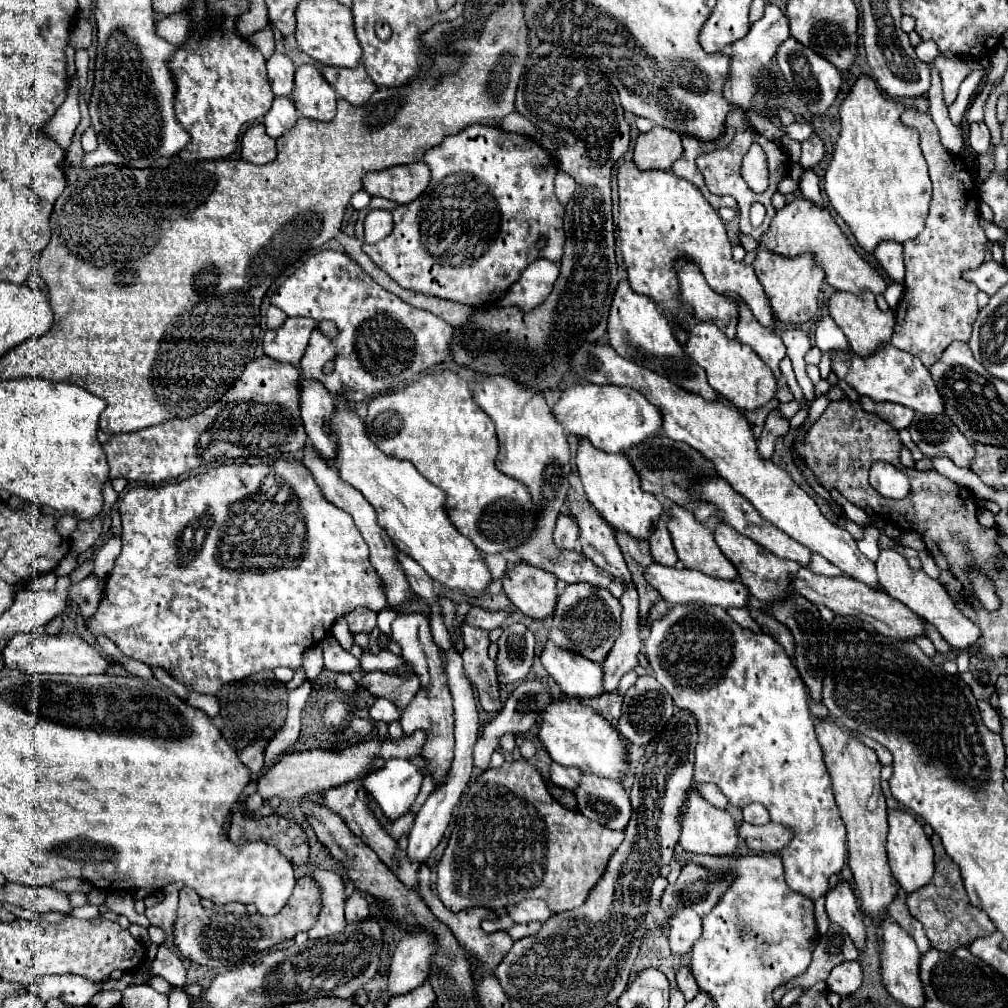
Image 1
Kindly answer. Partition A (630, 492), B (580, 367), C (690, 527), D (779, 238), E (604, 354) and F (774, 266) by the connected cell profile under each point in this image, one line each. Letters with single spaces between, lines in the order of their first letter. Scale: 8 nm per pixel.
A
B E
C
D
F

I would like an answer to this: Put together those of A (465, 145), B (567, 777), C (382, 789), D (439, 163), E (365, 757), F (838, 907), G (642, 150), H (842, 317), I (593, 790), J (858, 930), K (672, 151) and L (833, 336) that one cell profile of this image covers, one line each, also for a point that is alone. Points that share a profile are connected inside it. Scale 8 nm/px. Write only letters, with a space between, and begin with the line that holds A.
A D
B
C
E
F J
G K
H
I
L

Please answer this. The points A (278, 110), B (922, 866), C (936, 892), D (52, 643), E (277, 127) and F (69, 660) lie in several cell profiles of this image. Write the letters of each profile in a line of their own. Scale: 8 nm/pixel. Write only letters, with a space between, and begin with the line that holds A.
A E
B
C
D F

